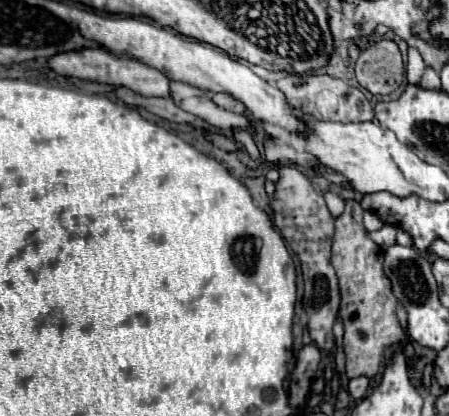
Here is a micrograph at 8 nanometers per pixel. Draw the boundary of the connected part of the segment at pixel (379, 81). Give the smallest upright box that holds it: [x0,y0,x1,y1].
[355,40,403,96]

